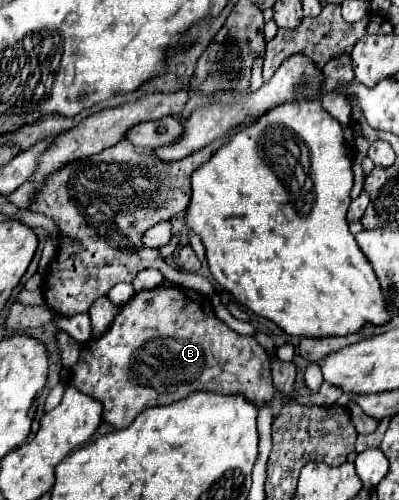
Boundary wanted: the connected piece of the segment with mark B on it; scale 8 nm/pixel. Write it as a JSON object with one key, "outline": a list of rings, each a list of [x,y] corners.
{"outline":[[[156,287],[134,293],[134,297],[116,315],[110,329],[100,339],[90,339],[80,351],[78,363],[70,369],[70,381],[84,395],[104,405],[104,421],[114,429],[126,429],[138,413],[154,405],[166,405],[188,397],[196,391],[242,393],[254,403],[268,403],[276,395],[270,373],[270,357],[254,337],[244,337],[222,323],[202,293],[186,287]]]}

